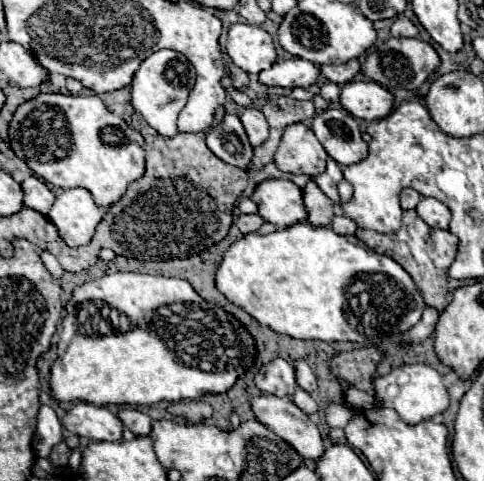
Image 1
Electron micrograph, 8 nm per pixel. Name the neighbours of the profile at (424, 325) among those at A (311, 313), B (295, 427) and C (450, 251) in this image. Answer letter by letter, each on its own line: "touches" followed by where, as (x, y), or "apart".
A: touches (413, 324)
B: apart
C: touches (433, 308)

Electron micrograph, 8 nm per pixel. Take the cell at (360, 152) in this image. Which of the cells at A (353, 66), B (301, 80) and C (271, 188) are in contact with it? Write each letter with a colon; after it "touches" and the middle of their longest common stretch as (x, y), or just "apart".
A: apart
B: apart
C: apart

